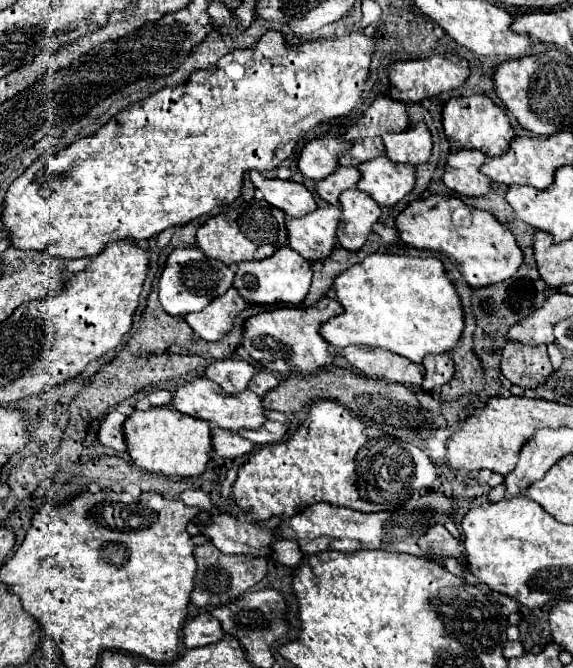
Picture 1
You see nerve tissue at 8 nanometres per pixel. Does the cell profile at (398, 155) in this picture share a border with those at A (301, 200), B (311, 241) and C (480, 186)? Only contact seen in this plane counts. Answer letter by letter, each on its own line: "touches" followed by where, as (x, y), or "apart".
A: apart
B: apart
C: apart

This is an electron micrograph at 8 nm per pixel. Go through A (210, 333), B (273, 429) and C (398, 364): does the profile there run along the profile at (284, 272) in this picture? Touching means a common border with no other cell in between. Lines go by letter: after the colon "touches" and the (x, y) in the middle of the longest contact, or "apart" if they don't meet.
A: touches (240, 295)
B: apart
C: apart

